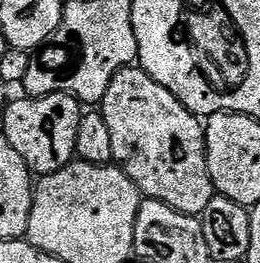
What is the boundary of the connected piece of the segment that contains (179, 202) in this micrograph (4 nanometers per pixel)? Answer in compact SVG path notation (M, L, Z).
M135 64L126 66L121 72L117 72L117 76L113 76L113 80L109 84L109 92L105 92L101 103L101 113L105 124L109 128L109 133L113 135L114 165L123 170L125 176L129 176L129 180L133 180L133 184L138 188L140 195L144 199L152 198L153 200L157 200L161 204L165 204L182 214L190 214L192 216L203 215L205 208L209 208L209 200L216 197L215 185L211 182L209 168L207 167L207 136L204 123L196 115L190 114L181 104L181 100L177 100L177 96L173 96L173 92L169 92L169 88L161 88L161 84L157 84L157 80L153 80L143 69Z

